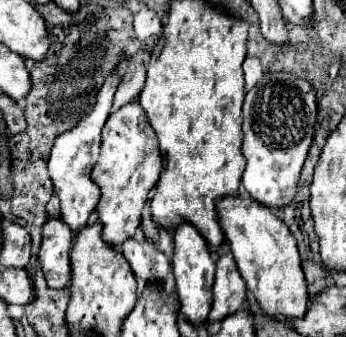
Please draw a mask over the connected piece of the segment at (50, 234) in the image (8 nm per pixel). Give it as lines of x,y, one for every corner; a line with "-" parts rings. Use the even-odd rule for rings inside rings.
49,215
37,259
51,289
65,289
71,281
71,237
67,225
61,225
59,217

